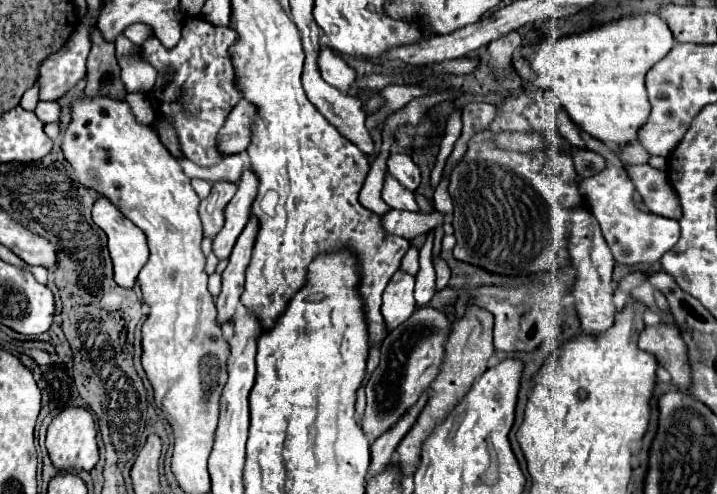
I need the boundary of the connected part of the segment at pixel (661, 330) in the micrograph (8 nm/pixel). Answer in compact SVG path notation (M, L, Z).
M660 322L656 326L646 326L640 332L638 348L654 354L658 364L670 372L672 382L680 390L688 390L688 386L690 386L688 354L686 354L682 336L674 324Z

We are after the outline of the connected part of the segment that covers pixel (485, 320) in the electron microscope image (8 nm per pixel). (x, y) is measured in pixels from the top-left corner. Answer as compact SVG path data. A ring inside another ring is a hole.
M472 304L468 306L466 316L454 322L452 334L448 336L448 346L444 346L444 354L448 354L448 358L444 360L444 366L440 368L436 382L432 382L432 390L436 396L432 396L426 402L426 406L422 408L414 426L410 428L410 432L404 436L404 440L396 448L396 466L400 468L402 478L408 478L416 472L416 466L420 464L420 450L422 450L424 438L428 438L428 434L432 434L436 424L442 422L456 404L460 404L460 400L472 388L472 382L478 378L478 374L482 374L488 368L488 360L494 352L492 328L494 328L492 314L488 310L472 306Z

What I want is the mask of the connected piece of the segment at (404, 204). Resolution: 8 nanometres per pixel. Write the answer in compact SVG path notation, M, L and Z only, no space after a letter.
M386 172L386 178L384 178L384 190L382 190L382 198L388 206L396 208L396 210L408 210L408 212L420 212L418 204L416 204L416 198L414 198L414 192L406 190L404 186L400 186L400 182L396 178L392 178L388 172Z

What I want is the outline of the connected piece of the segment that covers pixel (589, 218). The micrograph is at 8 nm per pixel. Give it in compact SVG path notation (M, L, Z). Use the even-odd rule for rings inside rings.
M584 208L572 210L568 228L570 228L570 258L572 258L572 266L578 270L578 280L572 296L576 300L576 310L580 314L582 330L586 334L598 336L604 330L608 330L616 318L616 306L612 300L614 298L614 282L612 282L614 258L600 232L596 218L588 210Z

